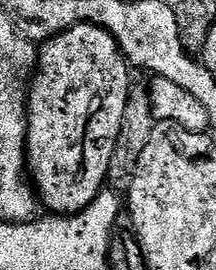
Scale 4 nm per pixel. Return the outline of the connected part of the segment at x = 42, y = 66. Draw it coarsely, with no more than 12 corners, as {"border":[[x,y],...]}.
{"border":[[115,35],[42,44],[26,170],[55,210],[104,190],[132,94]]}

